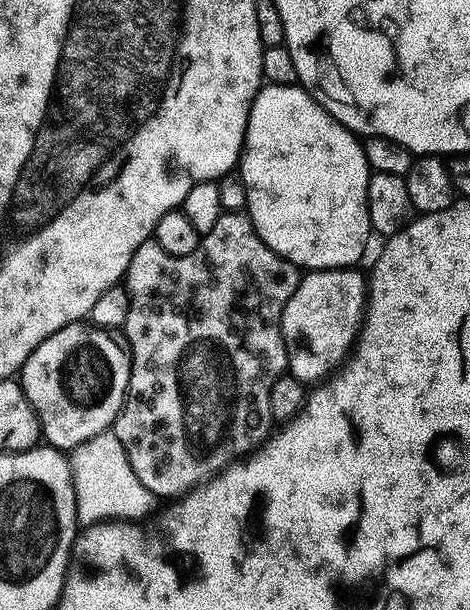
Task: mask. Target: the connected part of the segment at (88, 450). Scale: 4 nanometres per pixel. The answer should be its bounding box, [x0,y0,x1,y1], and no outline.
[71,430,155,525]

